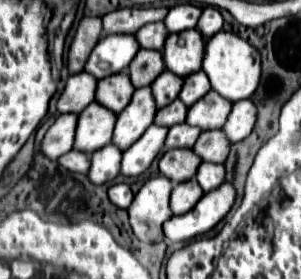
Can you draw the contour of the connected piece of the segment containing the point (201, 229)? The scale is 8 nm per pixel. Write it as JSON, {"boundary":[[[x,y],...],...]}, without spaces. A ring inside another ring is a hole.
{"boundary":[[[224,182],[218,190],[204,194],[190,212],[172,216],[164,224],[164,236],[170,242],[190,242],[194,236],[212,230],[232,208],[234,196],[234,188]]]}

